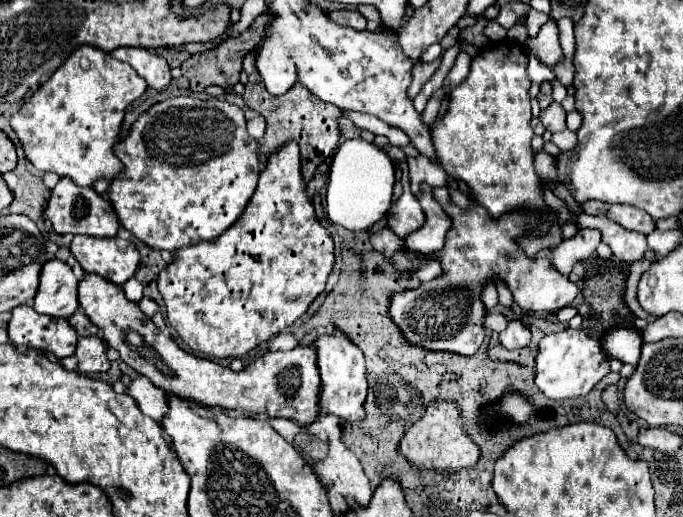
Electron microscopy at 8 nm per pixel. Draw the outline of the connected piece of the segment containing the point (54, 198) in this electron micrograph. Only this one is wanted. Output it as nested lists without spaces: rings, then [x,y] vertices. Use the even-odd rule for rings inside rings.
[[[60,178],[56,188],[52,190],[46,210],[46,218],[52,222],[52,228],[58,234],[90,234],[90,236],[116,236],[118,232],[118,216],[108,200],[104,200],[94,188],[82,188],[74,184],[70,178]]]

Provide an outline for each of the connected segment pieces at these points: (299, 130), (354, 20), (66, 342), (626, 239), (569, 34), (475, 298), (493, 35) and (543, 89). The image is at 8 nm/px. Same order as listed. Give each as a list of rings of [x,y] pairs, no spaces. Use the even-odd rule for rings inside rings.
[[[254,52],[246,54],[244,58],[244,72],[248,74],[248,84],[244,90],[244,104],[252,110],[256,110],[266,120],[266,134],[260,140],[260,154],[262,162],[268,162],[268,156],[274,154],[278,148],[282,148],[288,142],[298,142],[300,146],[300,158],[302,158],[302,176],[304,182],[310,182],[314,178],[316,168],[334,154],[338,146],[338,118],[342,110],[334,108],[332,104],[322,104],[316,96],[310,96],[306,88],[300,84],[294,86],[286,96],[270,96],[262,84],[262,78],[258,76],[258,70],[254,68]]]
[[[334,10],[334,12],[330,12],[330,18],[338,24],[346,24],[356,30],[366,28],[366,18],[358,10]]]
[[[18,306],[12,310],[12,318],[8,322],[10,342],[16,346],[40,348],[56,358],[72,356],[76,350],[78,334],[64,318],[38,314],[32,306]]]
[[[578,214],[576,224],[582,228],[598,228],[602,232],[602,242],[606,242],[612,248],[612,254],[620,262],[634,262],[644,256],[648,250],[646,246],[646,236],[642,232],[632,232],[616,222],[608,220],[606,216],[588,216],[588,214]]]
[[[562,18],[558,20],[558,26],[560,26],[560,40],[562,40],[562,46],[564,46],[564,56],[568,60],[572,60],[574,56],[574,22],[570,18]]]
[[[472,202],[468,210],[454,204],[444,206],[444,210],[452,218],[452,230],[446,236],[444,248],[434,254],[442,260],[444,276],[424,282],[416,290],[392,296],[390,316],[406,340],[428,350],[446,350],[464,356],[476,354],[484,340],[482,318],[486,310],[480,302],[480,288],[486,278],[492,278],[494,282],[502,278],[508,284],[514,302],[526,312],[556,312],[558,308],[572,304],[578,288],[568,280],[568,276],[562,276],[550,266],[548,252],[540,252],[536,260],[530,260],[516,244],[516,238],[522,234],[546,232],[550,226],[548,220],[540,220],[532,212],[510,212],[500,220],[492,220],[478,202]]]
[[[494,20],[488,22],[488,26],[484,28],[484,34],[490,38],[490,40],[504,40],[506,38],[506,30],[502,26],[498,26]]]
[[[544,82],[540,86],[540,94],[538,94],[538,104],[542,110],[546,110],[550,104],[552,104],[552,84],[550,82]]]

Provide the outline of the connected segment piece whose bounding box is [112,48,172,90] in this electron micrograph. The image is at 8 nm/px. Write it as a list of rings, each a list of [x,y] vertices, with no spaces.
[[[118,48],[112,52],[112,56],[130,64],[148,82],[150,88],[162,90],[170,84],[170,66],[156,52],[144,48]]]

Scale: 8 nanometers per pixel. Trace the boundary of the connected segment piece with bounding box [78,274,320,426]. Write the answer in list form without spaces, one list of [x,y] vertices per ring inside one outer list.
[[[84,274],[78,284],[80,308],[102,330],[108,346],[118,350],[120,358],[146,376],[154,386],[180,398],[190,398],[206,406],[224,406],[226,410],[244,410],[248,414],[268,414],[272,418],[294,418],[308,426],[318,414],[320,372],[316,368],[314,346],[296,346],[288,352],[266,352],[242,372],[232,372],[226,366],[184,352],[176,346],[170,334],[162,332],[136,302],[128,300],[118,284],[104,280],[98,274]]]

